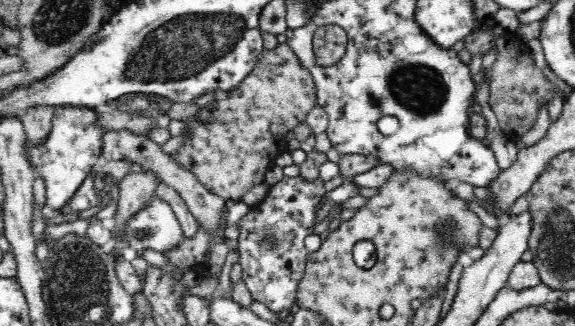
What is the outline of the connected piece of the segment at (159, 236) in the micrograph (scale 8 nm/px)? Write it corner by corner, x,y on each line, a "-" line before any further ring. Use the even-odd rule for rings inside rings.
157,195
150,206
130,223
127,232
128,242
139,256
147,249
163,254
183,240
181,225
171,206

